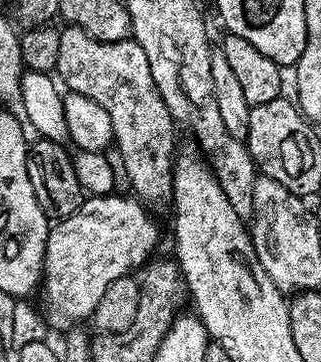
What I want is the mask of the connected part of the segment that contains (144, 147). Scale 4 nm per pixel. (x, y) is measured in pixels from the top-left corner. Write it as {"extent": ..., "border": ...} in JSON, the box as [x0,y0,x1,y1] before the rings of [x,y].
{"extent":[55,26,177,204],"border":[[[64,26],[59,32],[61,50],[57,52],[55,71],[62,86],[68,92],[84,94],[101,105],[109,113],[112,121],[114,146],[118,155],[124,159],[126,182],[131,183],[134,198],[144,204],[167,203],[173,193],[173,164],[176,157],[175,131],[177,124],[172,119],[165,101],[161,101],[161,93],[157,93],[157,85],[153,81],[153,73],[149,73],[149,57],[145,57],[145,49],[136,43],[134,38],[121,41],[97,41],[85,29]]]}

